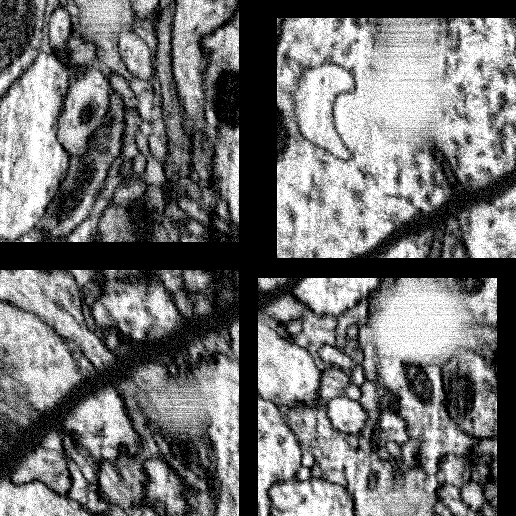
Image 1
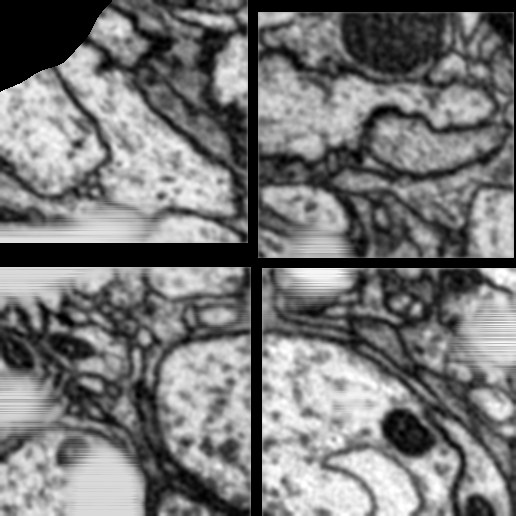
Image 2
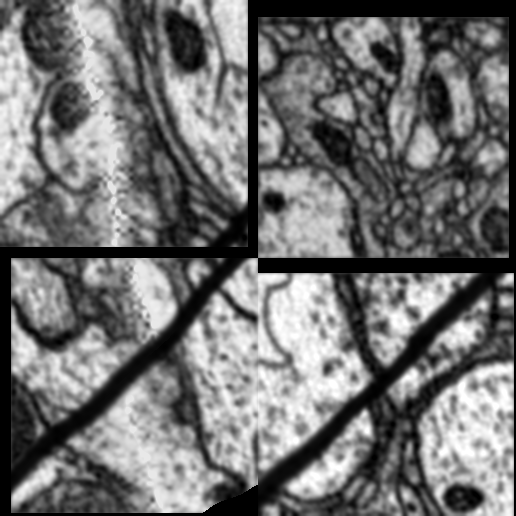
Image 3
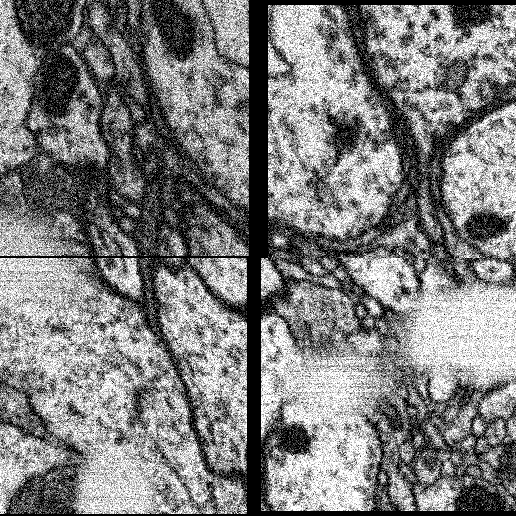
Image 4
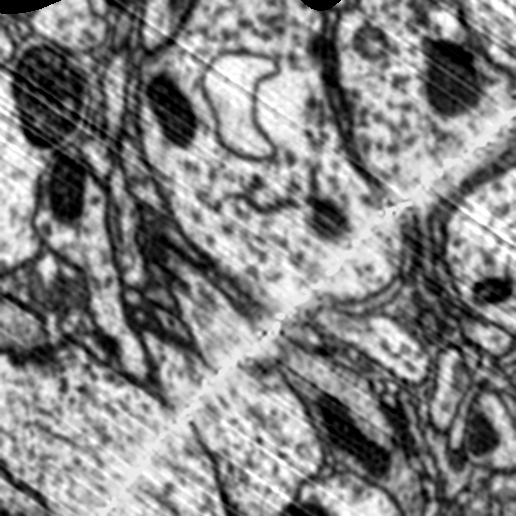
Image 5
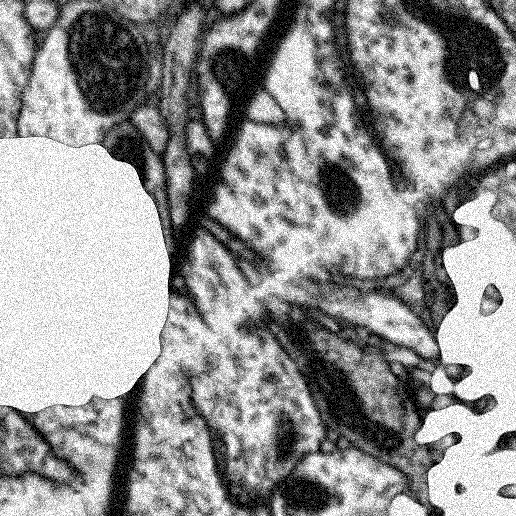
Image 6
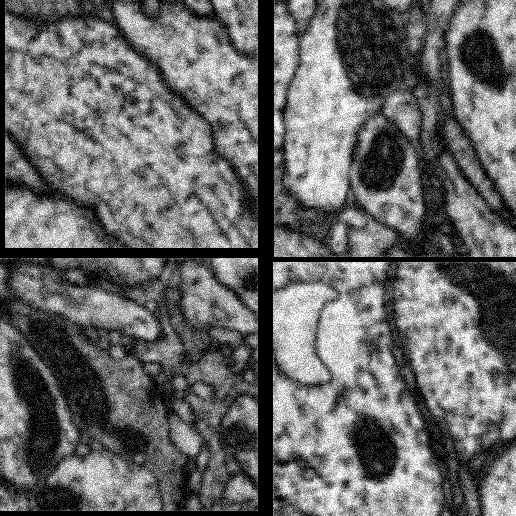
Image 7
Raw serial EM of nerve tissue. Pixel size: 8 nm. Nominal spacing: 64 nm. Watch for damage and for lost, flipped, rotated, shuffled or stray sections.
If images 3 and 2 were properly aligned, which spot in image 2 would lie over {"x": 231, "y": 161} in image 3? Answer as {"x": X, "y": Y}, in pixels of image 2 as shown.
{"x": 316, "y": 367}

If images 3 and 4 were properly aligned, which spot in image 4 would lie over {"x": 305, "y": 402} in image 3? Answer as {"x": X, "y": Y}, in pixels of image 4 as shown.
{"x": 304, "y": 108}

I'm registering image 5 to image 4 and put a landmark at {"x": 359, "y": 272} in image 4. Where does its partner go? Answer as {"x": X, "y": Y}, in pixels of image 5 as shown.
{"x": 372, "y": 349}

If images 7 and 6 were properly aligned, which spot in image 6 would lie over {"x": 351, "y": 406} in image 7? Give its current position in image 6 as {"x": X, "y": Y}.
{"x": 308, "y": 142}

